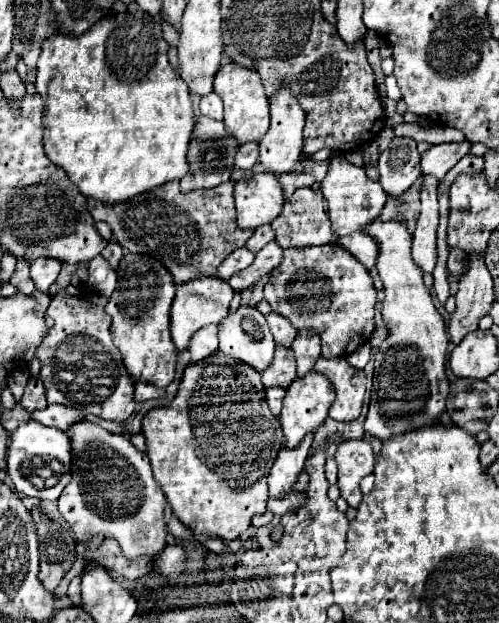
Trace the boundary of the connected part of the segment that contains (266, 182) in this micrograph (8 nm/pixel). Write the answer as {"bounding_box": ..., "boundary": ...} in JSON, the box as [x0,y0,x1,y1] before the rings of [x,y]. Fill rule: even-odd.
{"bounding_box":[233,173,283,229],"boundary":[[[255,173],[247,181],[237,181],[233,197],[239,229],[257,229],[259,225],[271,223],[283,207],[279,179],[271,173]]]}

